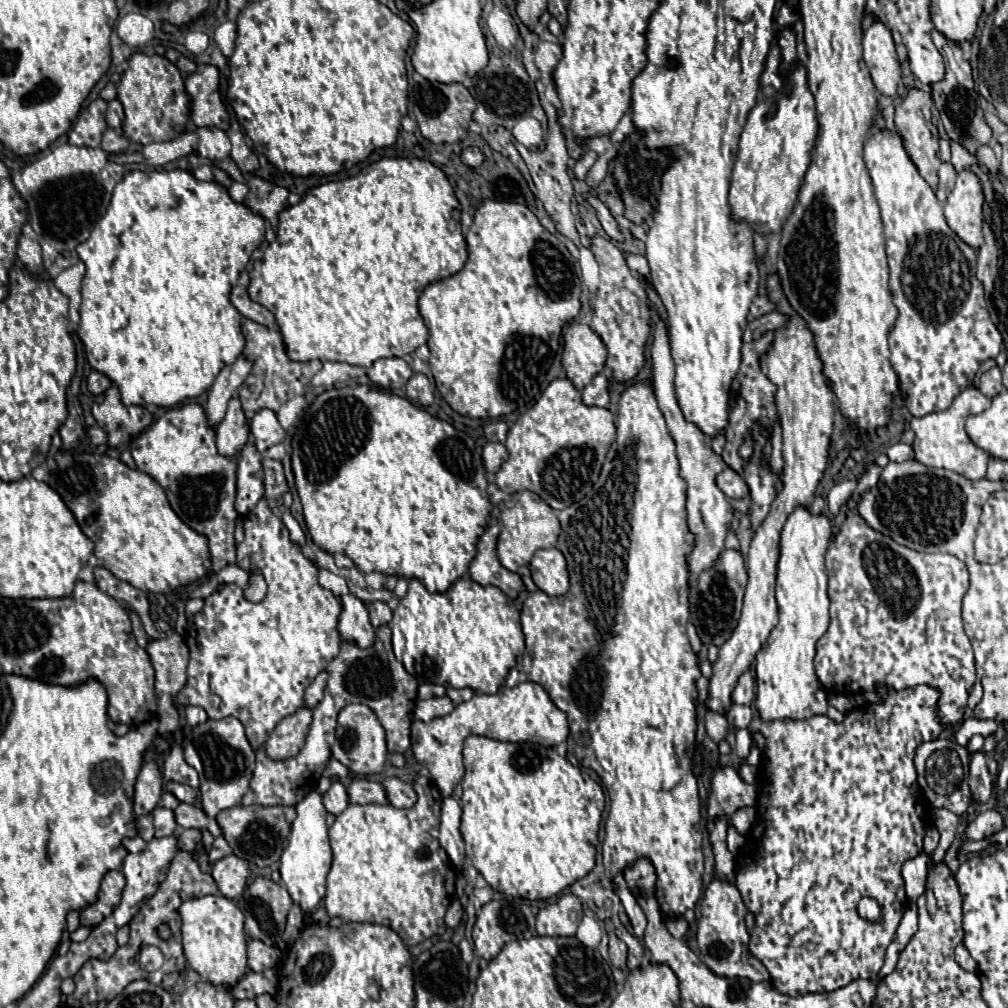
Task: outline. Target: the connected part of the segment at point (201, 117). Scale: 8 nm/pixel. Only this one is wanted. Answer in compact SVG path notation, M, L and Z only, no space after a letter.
M212 65L200 67L184 81L190 97L190 119L196 127L216 127L228 131L230 117L218 91L218 69Z

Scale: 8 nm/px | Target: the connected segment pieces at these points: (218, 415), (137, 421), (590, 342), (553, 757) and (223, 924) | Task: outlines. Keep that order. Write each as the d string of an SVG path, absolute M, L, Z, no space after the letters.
M240 357L236 363L226 365L218 373L218 377L214 379L214 385L212 385L210 393L208 393L208 403L204 407L206 417L208 417L208 423L212 427L216 427L224 419L228 401L238 391L238 387L244 383L244 379L248 377L250 367L252 367L252 363L246 361L244 357Z
M112 385L106 393L94 399L92 415L97 426L106 429L108 447L128 443L132 437L142 433L152 423L152 415L144 407L122 405L116 385Z
M572 323L564 331L562 369L576 389L584 389L590 379L604 369L606 347L602 339L584 323Z
M470 735L464 741L464 779L462 779L462 825L460 825L460 833L464 837L464 845L466 845L466 857L470 859L470 863L484 875L484 879L488 881L488 885L492 889L496 889L498 893L510 895L510 897L524 897L524 899L548 899L558 895L562 889L570 887L576 879L582 879L592 867L595 866L596 848L598 841L598 830L602 819L602 811L604 809L604 793L602 787L592 781L588 775L584 779L582 771L578 767L574 767L568 759L560 757L552 747L536 747L532 743L502 743L502 741L494 741L488 737L480 737L480 735Z
M204 895L180 905L182 945L188 965L214 985L232 987L246 973L246 935L242 911L224 895Z

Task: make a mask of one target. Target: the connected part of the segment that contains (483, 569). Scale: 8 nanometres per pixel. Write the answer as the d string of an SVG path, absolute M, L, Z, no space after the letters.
M492 515L486 531L478 539L478 545L476 545L478 551L470 563L468 573L476 583L480 583L484 587L494 585L494 587L502 589L506 597L514 599L518 595L518 591L524 589L524 583L518 573L512 573L500 565L500 561L496 557L498 533L500 533L500 523L498 523L496 515Z

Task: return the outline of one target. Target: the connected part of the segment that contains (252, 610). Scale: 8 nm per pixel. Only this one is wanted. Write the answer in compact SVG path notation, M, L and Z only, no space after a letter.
M260 501L256 509L244 517L244 535L246 539L236 547L236 561L242 569L260 569L264 573L268 595L262 603L250 603L244 599L238 585L224 585L220 591L214 591L204 599L204 607L192 617L192 625L186 637L190 649L188 681L174 698L174 705L198 705L206 709L210 719L240 719L246 729L248 743L254 749L260 749L268 741L278 721L296 713L304 705L304 689L320 671L326 669L326 663L338 655L340 635L336 631L336 621L342 607L338 597L318 585L316 567L302 555L300 547L290 541L286 525L276 515L272 515L266 501Z

